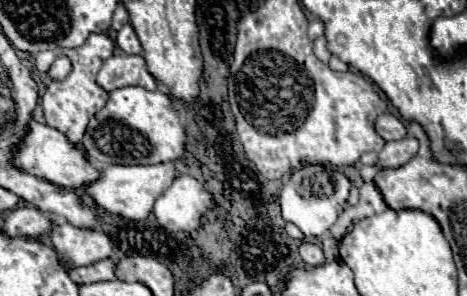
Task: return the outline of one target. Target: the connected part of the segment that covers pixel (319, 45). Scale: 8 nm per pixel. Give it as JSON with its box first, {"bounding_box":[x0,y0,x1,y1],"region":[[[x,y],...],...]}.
{"bounding_box":[315,36,331,62],"region":[[[319,36],[319,38],[315,40],[315,56],[317,56],[321,62],[329,62],[331,52],[329,52],[329,48],[327,48],[325,36]]]}

